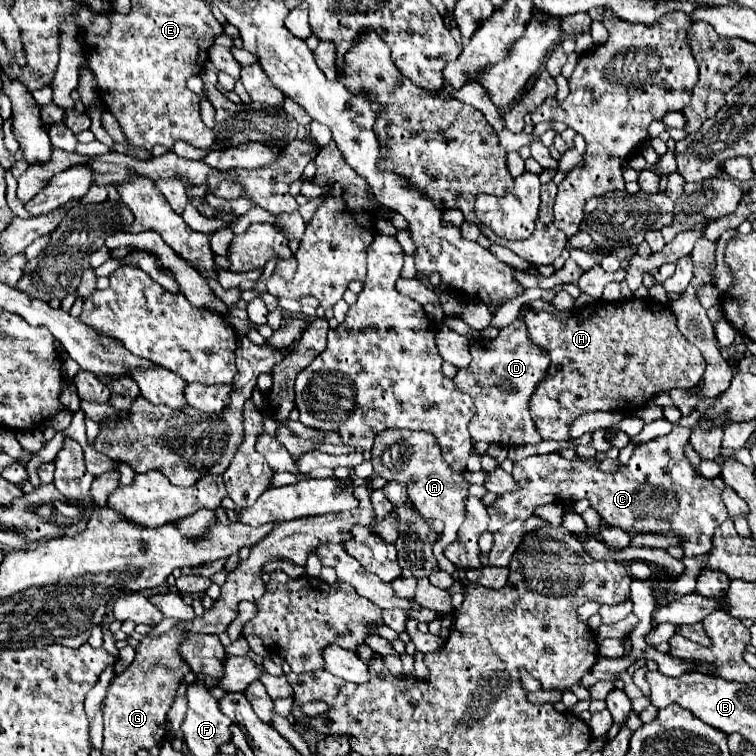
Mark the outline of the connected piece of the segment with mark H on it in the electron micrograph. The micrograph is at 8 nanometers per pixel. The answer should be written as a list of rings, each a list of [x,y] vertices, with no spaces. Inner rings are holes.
[[[652,297],[646,299],[620,299],[620,301],[592,301],[586,307],[578,307],[566,321],[556,321],[546,311],[530,309],[524,315],[528,337],[534,345],[544,349],[550,357],[546,377],[536,385],[530,397],[532,421],[546,441],[568,441],[570,425],[590,411],[636,411],[658,393],[668,393],[674,387],[692,389],[698,385],[704,373],[704,357],[698,347],[690,345],[686,337],[676,329],[676,315]]]

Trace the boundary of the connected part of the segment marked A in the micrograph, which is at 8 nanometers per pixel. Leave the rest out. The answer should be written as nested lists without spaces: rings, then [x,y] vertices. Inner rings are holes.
[[[386,429],[386,431],[378,433],[374,447],[372,447],[372,465],[374,465],[374,473],[378,477],[406,485],[408,497],[414,503],[420,503],[414,507],[422,517],[444,521],[446,529],[442,533],[442,539],[434,545],[434,555],[438,559],[440,569],[446,571],[448,575],[454,575],[456,567],[442,553],[444,553],[446,545],[450,545],[456,539],[456,531],[466,519],[464,501],[468,497],[468,487],[470,487],[470,483],[464,479],[466,469],[454,471],[444,461],[442,449],[434,435],[430,435],[426,431],[408,431],[408,429]]]

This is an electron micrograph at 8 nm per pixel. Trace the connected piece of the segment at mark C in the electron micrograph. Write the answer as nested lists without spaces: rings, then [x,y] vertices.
[[[676,425],[666,437],[658,437],[654,441],[636,445],[628,467],[620,467],[618,473],[602,473],[598,471],[592,463],[582,461],[580,457],[568,461],[560,455],[548,453],[548,455],[534,455],[534,457],[526,457],[518,463],[514,463],[514,479],[516,483],[522,487],[516,493],[506,493],[502,495],[494,505],[488,507],[490,513],[490,525],[488,531],[496,531],[500,527],[504,527],[506,523],[514,521],[514,519],[528,519],[534,515],[534,509],[538,505],[544,503],[560,503],[560,505],[568,505],[568,503],[576,503],[578,499],[588,499],[592,509],[610,525],[620,527],[624,531],[640,531],[640,533],[678,533],[682,535],[684,543],[682,549],[686,553],[686,557],[696,557],[702,553],[708,553],[712,547],[712,533],[716,531],[716,527],[720,527],[726,519],[728,519],[728,511],[726,505],[720,497],[722,489],[724,489],[724,481],[720,477],[716,479],[706,479],[702,475],[698,475],[694,471],[694,467],[690,465],[690,461],[684,455],[684,447],[688,445],[688,439],[692,435],[692,427],[682,427]]]

